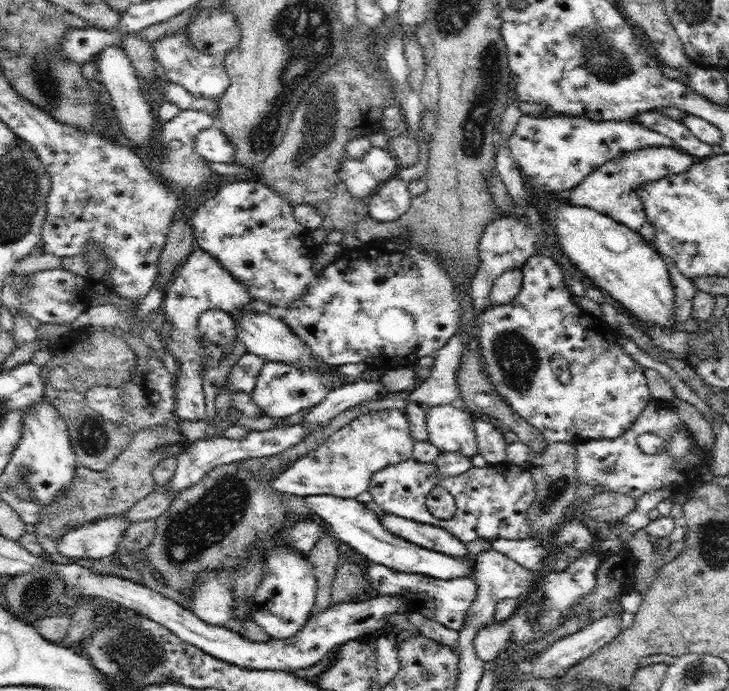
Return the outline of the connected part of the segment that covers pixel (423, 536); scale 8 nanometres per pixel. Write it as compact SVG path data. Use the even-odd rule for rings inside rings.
M386 512L379 516L379 519L388 532L422 548L453 557L461 557L468 553L466 543L460 542L459 538L452 536L450 532L439 526L416 522Z

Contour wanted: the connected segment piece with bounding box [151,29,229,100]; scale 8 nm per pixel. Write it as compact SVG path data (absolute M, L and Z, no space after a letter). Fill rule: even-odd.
M185 29L173 35L151 42L154 55L160 64L161 74L167 79L183 86L189 93L204 99L219 100L229 86L226 67L211 54L200 52L190 41Z

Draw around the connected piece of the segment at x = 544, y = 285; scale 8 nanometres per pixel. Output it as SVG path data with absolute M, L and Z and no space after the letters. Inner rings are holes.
M548 255L530 256L523 266L523 285L520 292L516 294L510 302L503 305L490 305L484 309L482 322L478 327L477 339L481 352L481 363L486 375L490 377L492 385L496 387L498 394L512 407L512 410L519 414L521 418L527 420L532 426L536 427L550 443L555 442L583 442L586 440L600 440L621 437L626 431L632 428L637 418L643 413L647 403L654 400L648 388L648 382L644 375L643 367L628 352L622 349L622 344L618 343L618 331L614 327L605 326L591 313L585 312L578 303L572 301L570 289L564 283L564 273L562 265Z

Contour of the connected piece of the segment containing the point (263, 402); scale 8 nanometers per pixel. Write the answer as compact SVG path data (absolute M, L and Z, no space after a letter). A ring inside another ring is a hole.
M267 361L252 392L252 402L258 405L262 416L270 418L286 418L300 410L309 410L320 404L326 395L334 388L334 379L329 374L323 374L318 369L300 368L292 363Z

